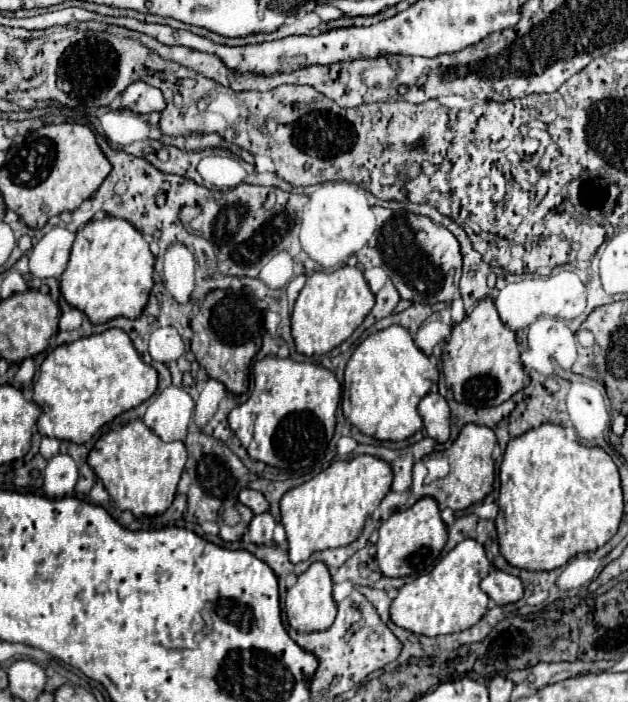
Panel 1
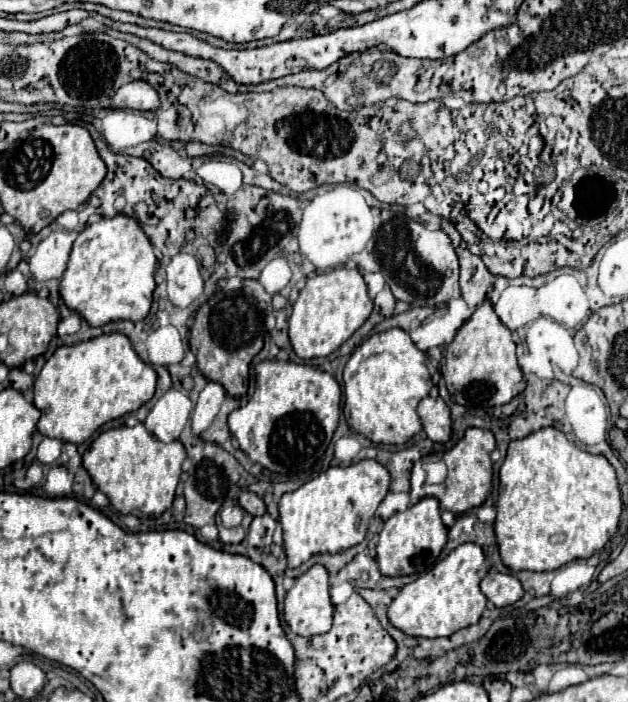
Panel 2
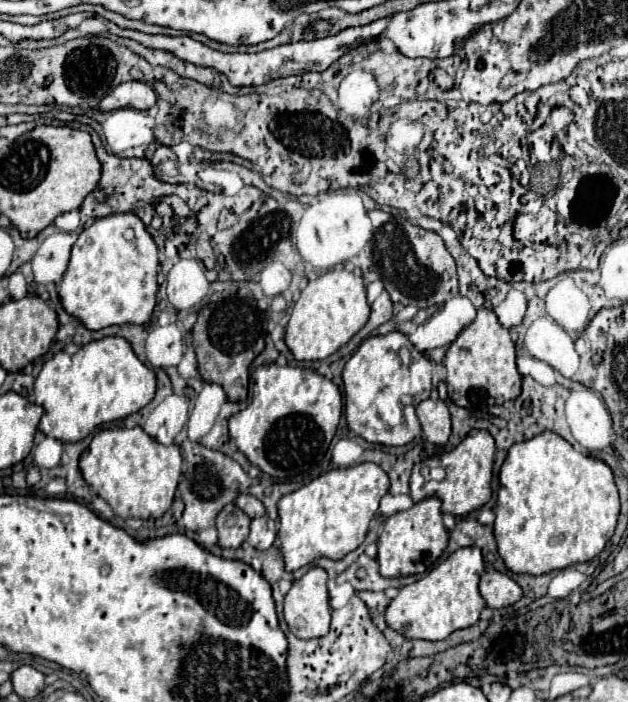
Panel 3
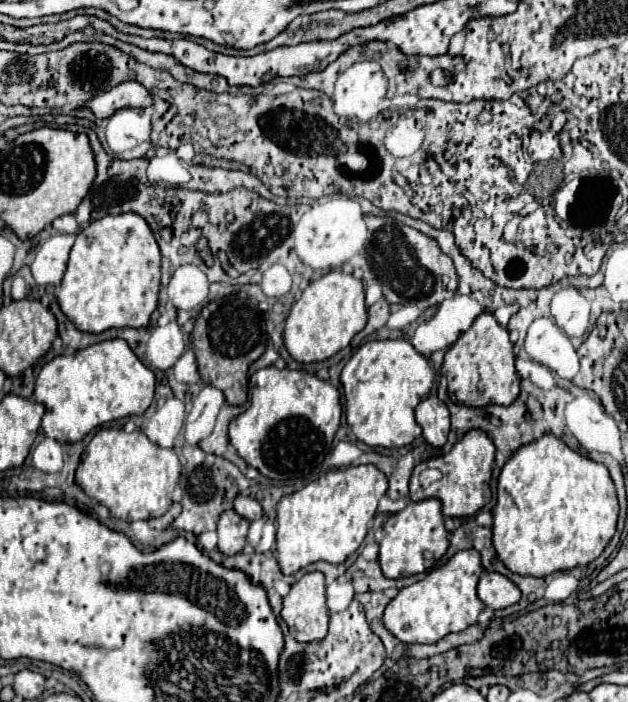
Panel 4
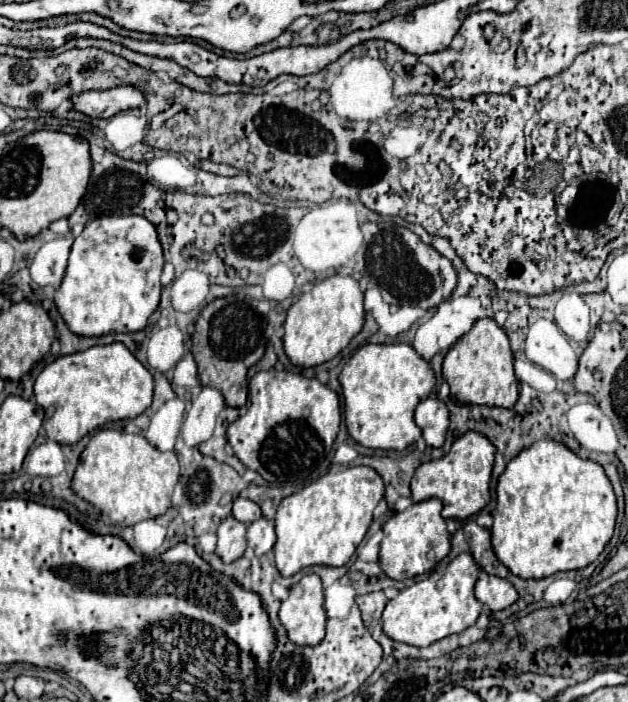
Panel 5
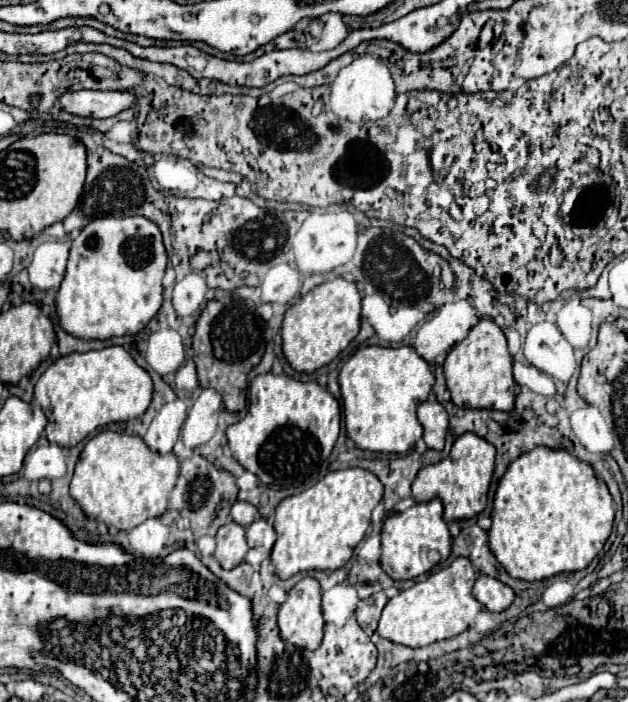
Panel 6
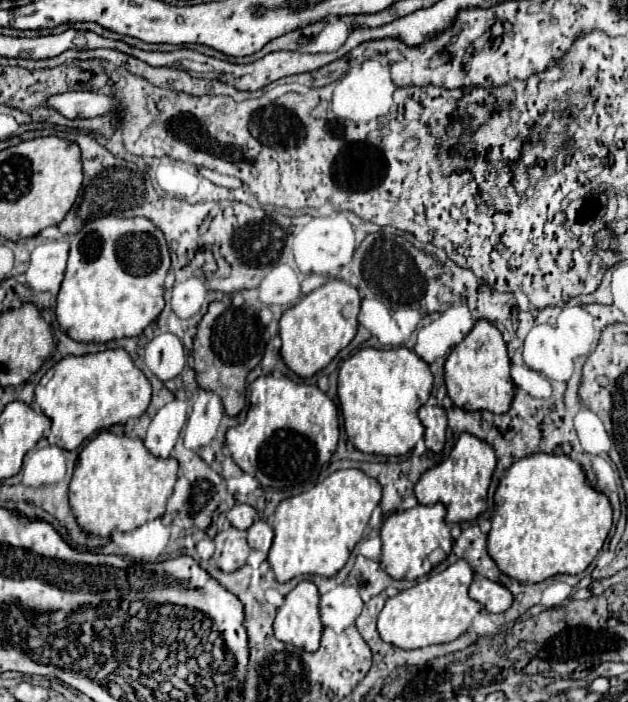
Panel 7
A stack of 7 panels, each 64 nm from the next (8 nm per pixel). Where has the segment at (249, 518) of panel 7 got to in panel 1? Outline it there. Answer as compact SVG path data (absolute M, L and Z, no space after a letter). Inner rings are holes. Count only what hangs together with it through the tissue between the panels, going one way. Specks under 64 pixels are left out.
M246 488L246 490L242 490L242 492L238 494L238 500L240 500L244 506L248 506L254 514L264 514L264 512L268 512L268 502L266 502L266 498L262 496L262 492L256 492L256 490Z

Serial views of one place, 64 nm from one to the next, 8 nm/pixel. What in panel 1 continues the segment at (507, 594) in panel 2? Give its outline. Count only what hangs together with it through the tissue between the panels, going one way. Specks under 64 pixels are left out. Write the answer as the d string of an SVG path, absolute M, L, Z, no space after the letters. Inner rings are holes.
M496 568L490 570L490 574L482 580L480 588L488 594L490 600L496 602L496 606L506 606L506 604L518 602L524 594L520 578L506 574L502 570L496 570Z

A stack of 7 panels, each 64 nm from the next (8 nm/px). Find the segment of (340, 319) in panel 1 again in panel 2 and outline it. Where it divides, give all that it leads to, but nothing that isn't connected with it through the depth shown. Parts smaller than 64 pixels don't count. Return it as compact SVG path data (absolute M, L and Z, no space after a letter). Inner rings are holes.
M336 268L308 278L288 318L290 344L298 358L322 358L338 350L370 316L372 300L362 274L354 268Z

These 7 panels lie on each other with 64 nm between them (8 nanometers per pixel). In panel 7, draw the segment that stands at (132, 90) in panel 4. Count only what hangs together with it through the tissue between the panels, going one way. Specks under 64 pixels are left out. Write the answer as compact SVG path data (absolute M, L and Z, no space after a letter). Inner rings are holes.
M66 92L46 100L46 106L60 112L64 118L96 118L114 110L116 98L96 92Z

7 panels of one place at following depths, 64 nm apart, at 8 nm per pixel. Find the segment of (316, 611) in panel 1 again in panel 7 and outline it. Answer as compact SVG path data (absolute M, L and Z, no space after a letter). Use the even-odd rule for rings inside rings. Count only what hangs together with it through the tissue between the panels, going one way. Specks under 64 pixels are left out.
M302 580L278 608L274 620L276 638L306 652L316 652L322 636L318 600L316 586L310 580Z

